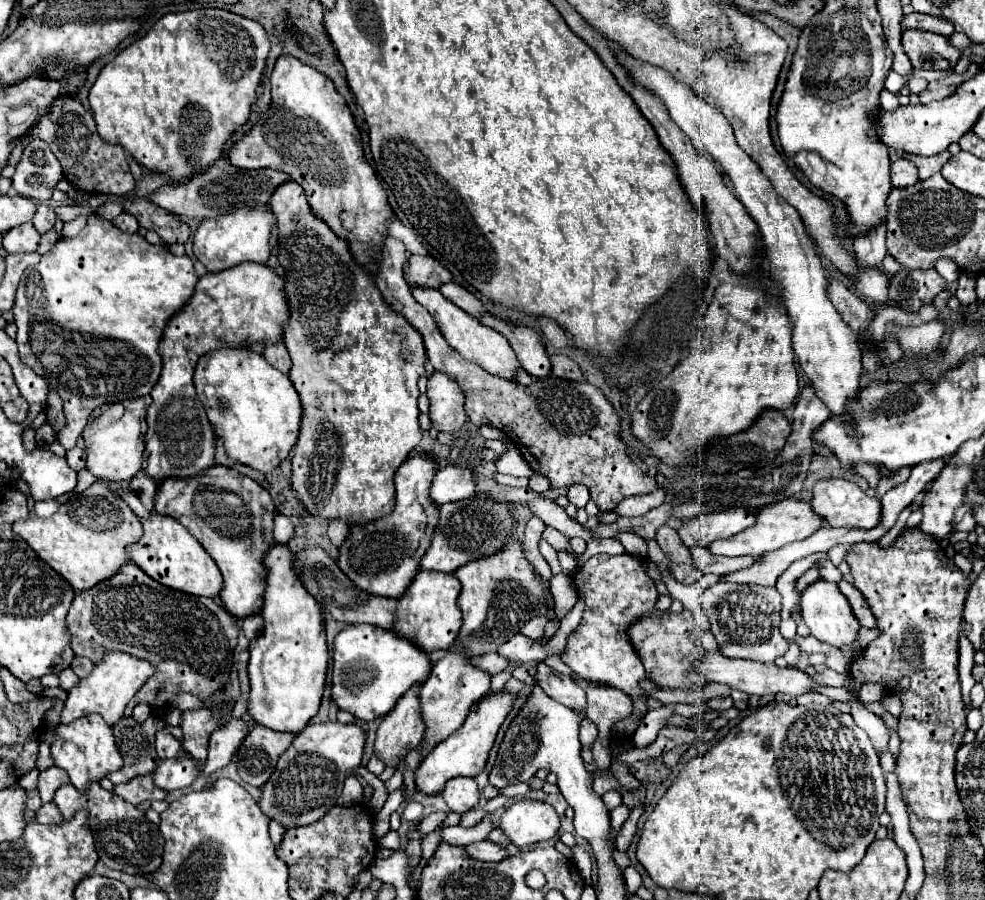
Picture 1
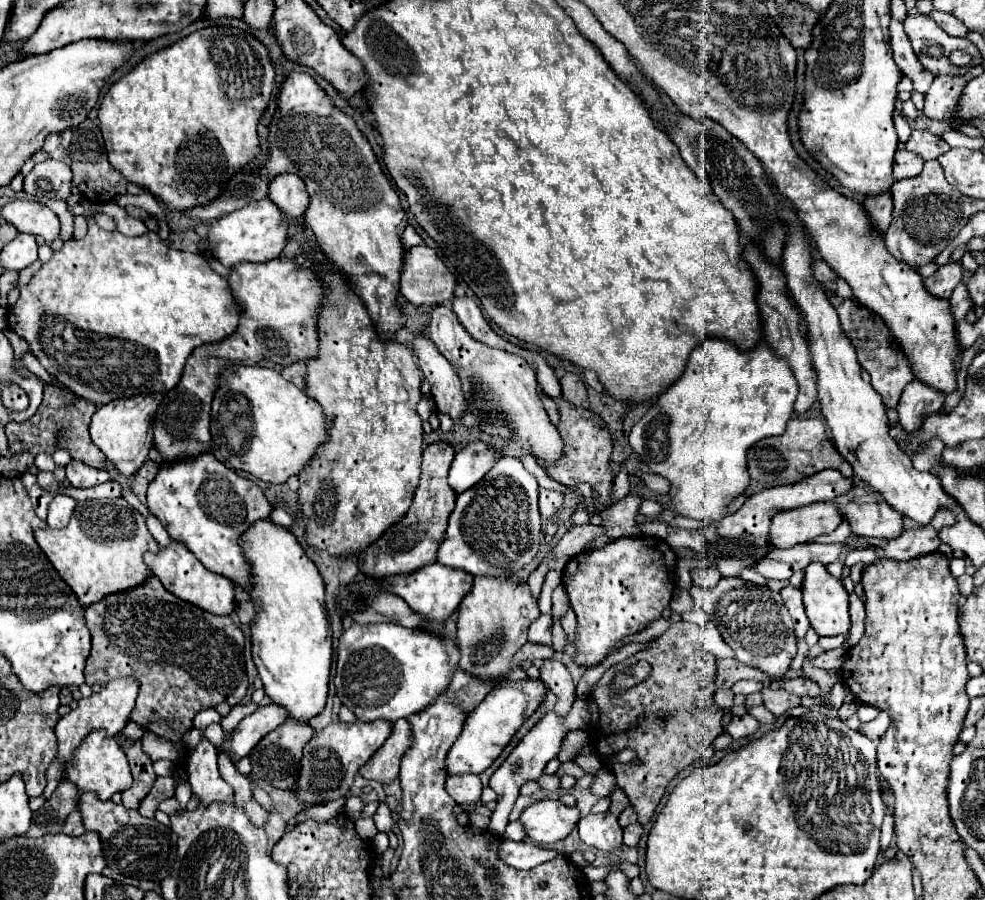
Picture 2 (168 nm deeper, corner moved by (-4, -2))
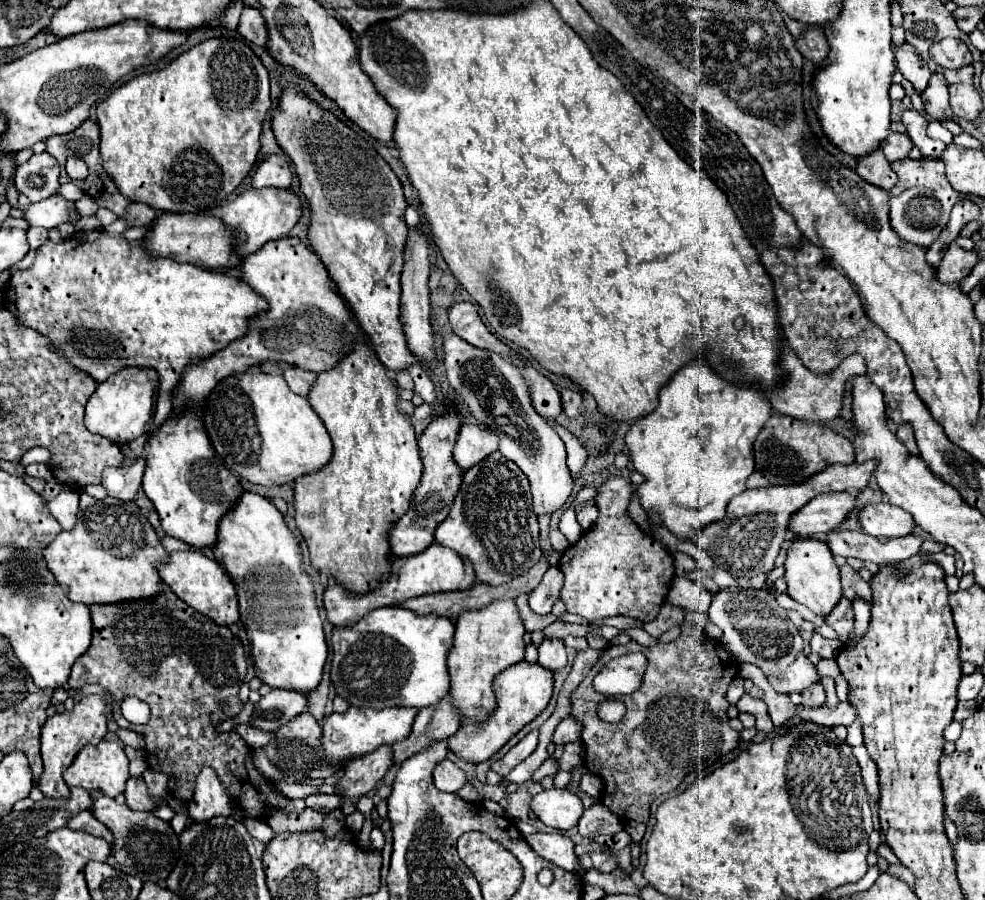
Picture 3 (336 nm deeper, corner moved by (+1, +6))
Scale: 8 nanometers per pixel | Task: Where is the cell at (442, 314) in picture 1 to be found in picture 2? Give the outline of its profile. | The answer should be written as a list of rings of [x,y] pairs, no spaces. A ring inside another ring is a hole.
[[[443,304],[435,306],[431,312],[429,338],[459,374],[463,382],[463,394],[469,406],[467,410],[479,418],[481,430],[491,436],[507,436],[513,440],[505,456],[517,458],[521,450],[525,450],[545,460],[547,464],[559,460],[563,450],[561,436],[557,428],[551,424],[539,400],[535,370],[521,356],[511,354],[507,350],[491,348],[469,336],[469,332],[461,326],[455,312]]]

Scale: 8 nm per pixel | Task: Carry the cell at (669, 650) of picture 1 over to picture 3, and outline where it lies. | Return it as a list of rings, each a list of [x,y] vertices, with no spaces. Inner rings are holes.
[[[682,626],[682,634],[676,640],[666,642],[666,644],[640,646],[634,640],[630,640],[624,646],[606,648],[602,652],[602,656],[598,658],[598,662],[592,666],[592,670],[586,674],[586,678],[580,682],[580,686],[570,696],[570,702],[572,702],[570,716],[582,724],[582,742],[584,742],[584,750],[586,750],[584,766],[588,772],[600,776],[606,786],[600,794],[600,802],[606,808],[610,808],[624,822],[634,820],[634,822],[646,824],[650,818],[650,804],[658,796],[676,790],[678,784],[684,780],[684,776],[698,762],[710,762],[710,760],[714,762],[714,760],[726,756],[728,752],[732,752],[740,742],[740,734],[730,730],[730,726],[728,726],[726,712],[730,708],[730,702],[726,700],[726,690],[736,674],[738,674],[738,662],[732,656],[728,656],[728,652],[722,648],[722,644],[718,640],[708,638],[694,626]],[[630,652],[642,652],[648,658],[644,682],[634,694],[618,696],[620,702],[622,702],[622,698],[628,700],[628,702],[624,702],[628,710],[620,722],[616,722],[616,724],[602,722],[596,714],[596,706],[602,700],[606,700],[606,696],[594,690],[592,680],[610,658],[618,658],[618,656],[630,654]],[[662,698],[672,698],[672,700],[688,698],[688,702],[660,702]]]

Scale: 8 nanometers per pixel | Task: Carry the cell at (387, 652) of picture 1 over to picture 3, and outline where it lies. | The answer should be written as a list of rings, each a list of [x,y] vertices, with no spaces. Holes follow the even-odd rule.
[[[378,608],[364,616],[350,628],[336,628],[332,636],[332,682],[336,694],[348,700],[352,706],[368,706],[382,710],[388,706],[412,706],[426,708],[438,704],[450,688],[450,676],[446,666],[448,650],[454,640],[454,622],[438,614],[416,614],[406,608]]]

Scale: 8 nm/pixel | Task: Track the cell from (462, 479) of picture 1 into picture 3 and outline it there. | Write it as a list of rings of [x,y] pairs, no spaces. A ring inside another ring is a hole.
[[[464,424],[456,440],[454,460],[462,470],[468,470],[494,450],[498,450],[498,436],[490,428],[482,424]]]

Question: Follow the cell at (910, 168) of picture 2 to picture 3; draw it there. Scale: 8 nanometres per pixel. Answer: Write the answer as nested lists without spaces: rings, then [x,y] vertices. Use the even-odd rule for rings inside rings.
[[[890,132],[890,134],[882,140],[882,144],[880,144],[880,148],[884,150],[888,162],[896,162],[896,160],[900,160],[900,158],[906,158],[912,146],[914,146],[912,140],[910,140],[906,134],[898,134],[898,132]]]

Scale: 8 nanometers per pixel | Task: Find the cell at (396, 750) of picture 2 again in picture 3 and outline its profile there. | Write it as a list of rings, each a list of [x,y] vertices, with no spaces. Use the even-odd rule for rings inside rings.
[[[380,746],[372,754],[366,754],[346,764],[344,776],[336,784],[336,794],[344,798],[340,806],[344,816],[350,816],[356,810],[358,798],[374,790],[390,766],[392,766],[390,746]]]

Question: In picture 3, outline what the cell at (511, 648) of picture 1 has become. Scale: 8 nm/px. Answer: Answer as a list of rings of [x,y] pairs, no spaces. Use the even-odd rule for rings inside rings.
[[[548,568],[540,586],[530,592],[532,598],[540,598],[540,602],[542,602],[540,612],[536,612],[536,614],[550,614],[554,602],[560,598],[562,584],[564,584],[564,574],[560,572],[560,568]]]

